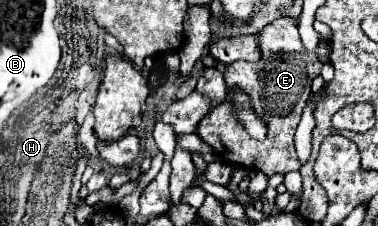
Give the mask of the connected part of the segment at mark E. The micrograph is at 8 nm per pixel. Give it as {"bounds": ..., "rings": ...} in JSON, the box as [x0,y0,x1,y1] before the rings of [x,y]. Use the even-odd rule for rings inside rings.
{"bounds":[196,17,322,177],"rings":[[[280,17],[262,29],[260,49],[262,59],[258,63],[230,63],[224,77],[236,79],[236,85],[244,87],[248,95],[262,95],[262,117],[268,125],[268,137],[262,143],[250,139],[248,133],[240,129],[236,117],[232,117],[228,105],[214,107],[212,113],[202,117],[196,131],[204,143],[208,143],[216,153],[222,153],[220,157],[224,161],[246,167],[250,171],[262,171],[266,177],[272,177],[276,173],[284,175],[288,171],[300,169],[300,163],[294,157],[294,131],[308,97],[308,83],[312,83],[312,77],[320,73],[322,63],[302,47],[298,23],[288,17]]]}

